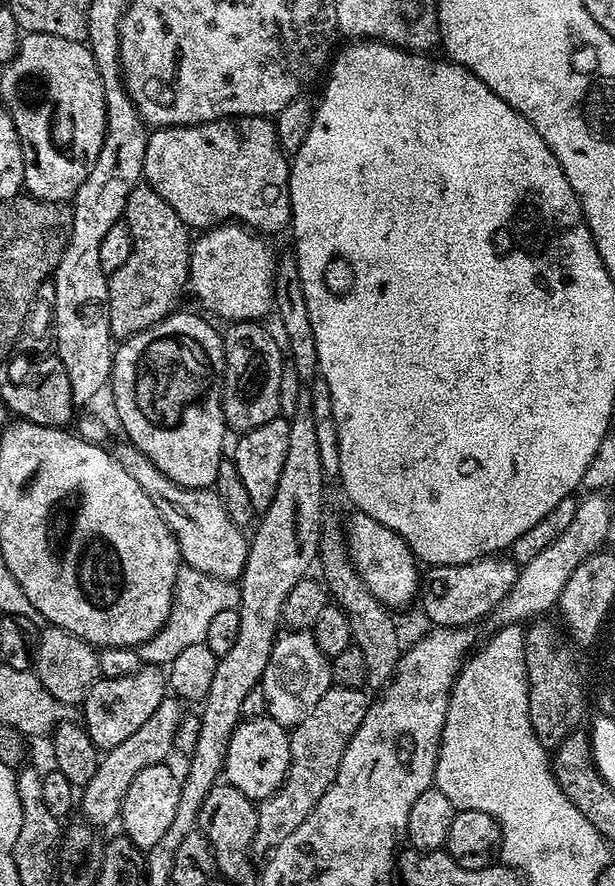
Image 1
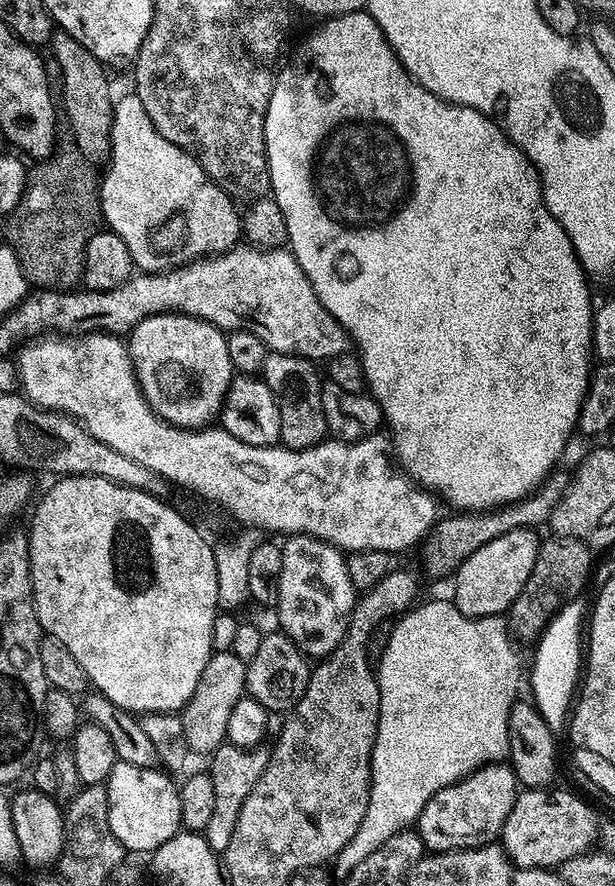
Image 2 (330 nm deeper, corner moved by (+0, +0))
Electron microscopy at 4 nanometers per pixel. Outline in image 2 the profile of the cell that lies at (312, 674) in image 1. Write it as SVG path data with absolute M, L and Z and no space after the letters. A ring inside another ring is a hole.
M292 534L283 541L282 570L276 585L274 611L280 619L279 631L285 632L309 658L330 655L342 642L348 629L348 617L356 605L358 593L346 570L341 549L313 536Z

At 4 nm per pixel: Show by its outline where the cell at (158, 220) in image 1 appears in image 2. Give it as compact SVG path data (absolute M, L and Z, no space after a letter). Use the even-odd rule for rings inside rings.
M59 30L53 31L50 41L52 56L56 59L56 64L60 67L60 80L64 83L64 104L62 100L62 112L68 115L66 127L71 130L72 137L76 143L76 148L88 159L89 164L100 166L112 155L112 109L114 107L114 95L108 89L108 76L105 65L101 64L82 42L78 42L69 32Z

